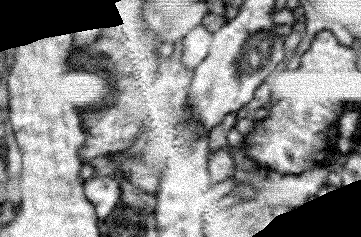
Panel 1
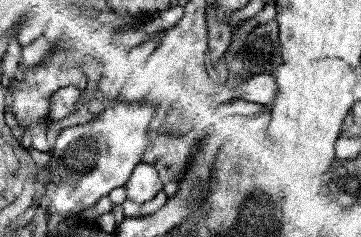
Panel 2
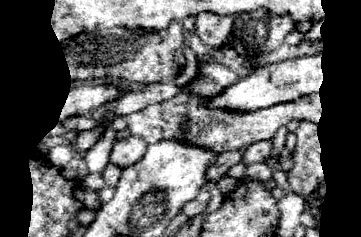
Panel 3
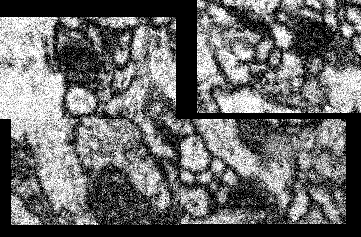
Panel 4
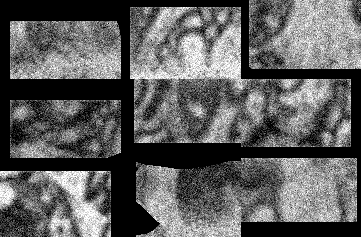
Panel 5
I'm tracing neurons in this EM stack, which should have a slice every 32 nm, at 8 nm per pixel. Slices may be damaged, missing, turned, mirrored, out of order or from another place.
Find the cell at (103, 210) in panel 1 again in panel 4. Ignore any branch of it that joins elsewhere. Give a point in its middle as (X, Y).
(79, 101)

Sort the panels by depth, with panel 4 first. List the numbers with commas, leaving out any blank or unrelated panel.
4, 2, 5, 3, 1

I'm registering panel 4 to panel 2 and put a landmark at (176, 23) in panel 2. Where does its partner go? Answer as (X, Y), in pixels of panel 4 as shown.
(215, 20)

